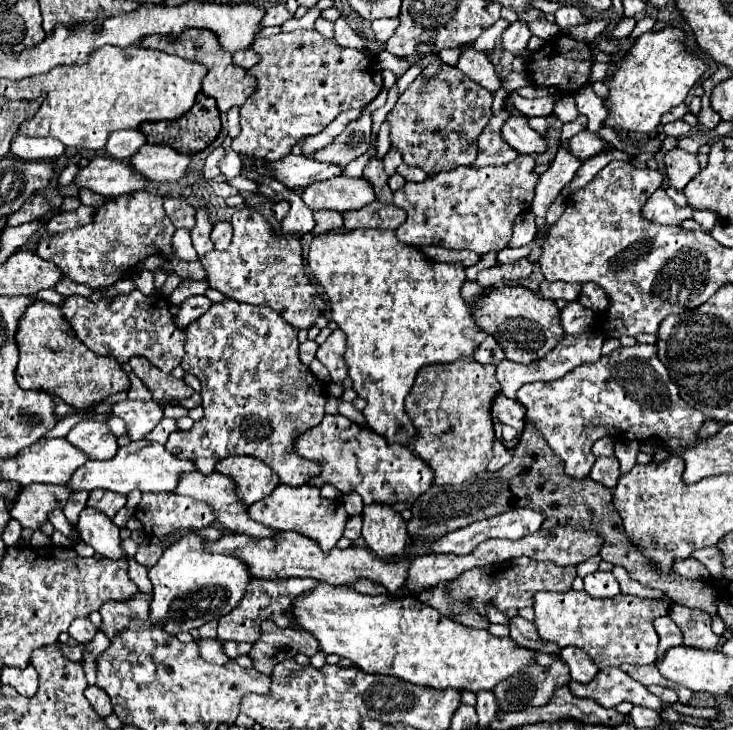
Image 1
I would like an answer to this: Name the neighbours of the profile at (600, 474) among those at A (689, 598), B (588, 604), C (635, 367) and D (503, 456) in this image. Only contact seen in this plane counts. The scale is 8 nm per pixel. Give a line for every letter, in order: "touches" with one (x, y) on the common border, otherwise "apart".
A: touches (601, 483)
B: apart
C: touches (592, 466)
D: apart

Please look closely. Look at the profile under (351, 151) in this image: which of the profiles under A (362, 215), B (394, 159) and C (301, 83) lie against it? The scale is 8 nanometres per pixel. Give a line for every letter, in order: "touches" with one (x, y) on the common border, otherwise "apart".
A: apart
B: apart
C: touches (374, 98)

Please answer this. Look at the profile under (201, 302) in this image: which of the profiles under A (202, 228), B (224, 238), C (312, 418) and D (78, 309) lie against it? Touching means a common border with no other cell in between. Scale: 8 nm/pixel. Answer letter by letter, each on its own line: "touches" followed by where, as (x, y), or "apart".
A: apart
B: apart
C: touches (200, 315)
D: touches (179, 324)

